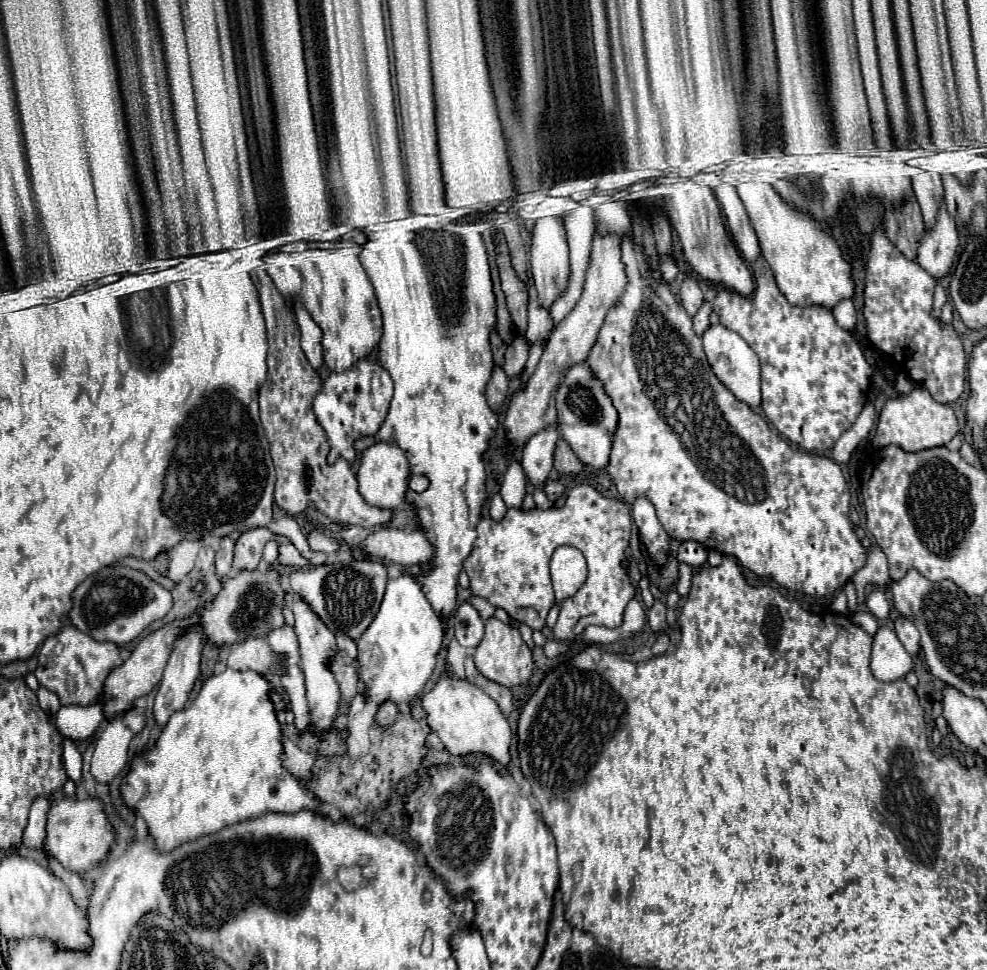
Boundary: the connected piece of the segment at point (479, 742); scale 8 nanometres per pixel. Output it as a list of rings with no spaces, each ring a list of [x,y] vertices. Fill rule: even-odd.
[[[441,676],[435,688],[429,694],[421,696],[421,706],[427,712],[427,724],[443,740],[447,752],[457,756],[475,752],[485,754],[503,766],[509,764],[511,726],[497,702],[491,696],[487,696],[481,688],[469,684],[467,680]]]

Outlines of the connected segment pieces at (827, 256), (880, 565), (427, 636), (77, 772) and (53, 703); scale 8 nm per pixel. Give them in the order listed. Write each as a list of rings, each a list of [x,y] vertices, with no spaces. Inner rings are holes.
[[[765,182],[741,184],[737,186],[737,192],[753,220],[761,254],[769,262],[777,286],[793,306],[823,306],[831,310],[841,300],[855,296],[851,264],[843,258],[835,238],[827,234],[813,216],[789,206],[771,184]]]
[[[869,546],[867,552],[867,564],[853,576],[853,584],[857,588],[857,602],[863,604],[865,600],[865,586],[869,582],[879,582],[879,586],[887,586],[891,582],[889,568],[887,568],[887,556],[879,546]]]
[[[401,574],[401,578],[389,580],[375,620],[357,642],[357,664],[359,678],[365,684],[365,698],[377,706],[389,700],[395,704],[413,702],[425,688],[441,646],[443,624],[433,612],[431,604],[425,600],[425,594],[415,578]]]
[[[63,738],[63,766],[71,780],[75,780],[75,782],[81,780],[81,754],[79,754],[75,742],[69,738]]]
[[[40,687],[37,690],[37,698],[39,705],[46,712],[58,712],[61,708],[57,695],[48,691],[46,688]]]

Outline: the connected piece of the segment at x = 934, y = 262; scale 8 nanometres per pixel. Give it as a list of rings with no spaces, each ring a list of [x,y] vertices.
[[[941,206],[937,214],[937,224],[931,230],[927,230],[919,242],[917,264],[933,278],[943,278],[953,264],[957,246],[959,236],[955,222],[951,220],[947,208]]]

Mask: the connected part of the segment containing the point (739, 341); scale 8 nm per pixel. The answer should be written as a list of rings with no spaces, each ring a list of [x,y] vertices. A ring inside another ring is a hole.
[[[711,324],[703,332],[703,352],[707,354],[707,362],[715,376],[745,404],[751,408],[757,408],[761,404],[761,390],[759,390],[759,358],[751,350],[751,346],[733,330],[721,326],[721,324]]]

